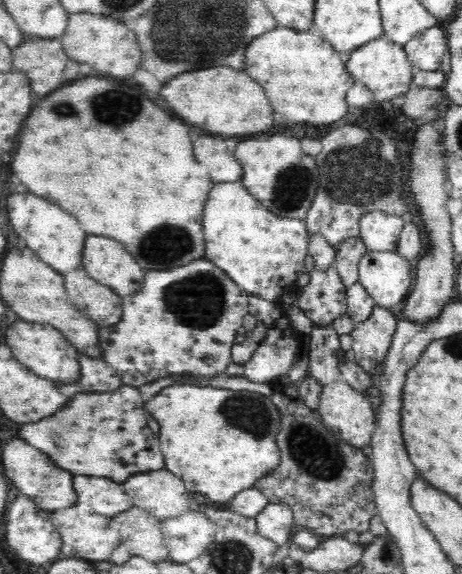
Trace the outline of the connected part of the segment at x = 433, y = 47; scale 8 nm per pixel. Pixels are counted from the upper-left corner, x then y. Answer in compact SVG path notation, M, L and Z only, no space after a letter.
M437 24L413 36L412 40L403 44L403 49L414 69L438 70L446 48L445 39L442 27Z

